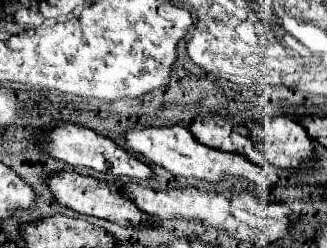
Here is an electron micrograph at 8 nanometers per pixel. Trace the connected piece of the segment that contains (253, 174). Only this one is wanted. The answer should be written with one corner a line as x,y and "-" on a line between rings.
175,124
175,126
133,126
123,134
123,138
131,150
135,150
137,154
145,156
149,162
159,164
173,174
195,176
195,178
201,178
207,182
219,182
223,176
235,174
235,176
243,176
247,180
251,180
257,186
267,186
267,188
277,182
277,170
273,166
263,168
263,166
249,162
245,156
241,156
237,152
225,152
219,148
199,144
191,136
191,132
181,124

